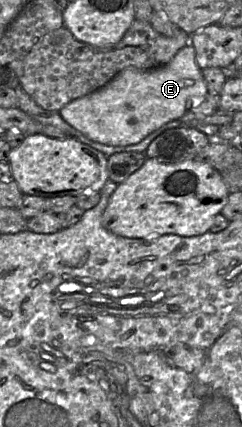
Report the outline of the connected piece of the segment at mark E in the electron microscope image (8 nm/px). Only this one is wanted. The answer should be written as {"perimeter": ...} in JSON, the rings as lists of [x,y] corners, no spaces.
{"perimeter":[[[188,44],[180,49],[167,65],[153,70],[127,67],[102,88],[69,102],[59,112],[68,124],[87,138],[105,145],[127,146],[137,144],[164,124],[180,119],[202,102],[207,94],[202,69],[195,60],[195,49]]]}

